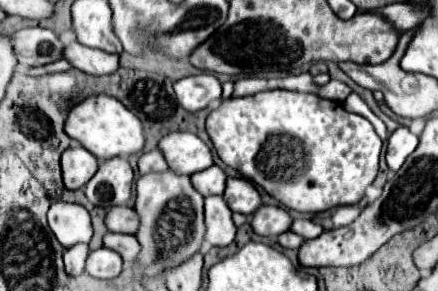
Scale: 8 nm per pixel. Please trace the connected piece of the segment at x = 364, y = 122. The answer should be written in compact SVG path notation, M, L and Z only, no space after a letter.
M269 90L223 100L219 108L207 116L207 134L219 158L227 166L259 184L269 196L289 210L309 214L325 212L335 206L357 204L379 172L379 154L383 146L367 118L347 112L339 102L291 90Z

